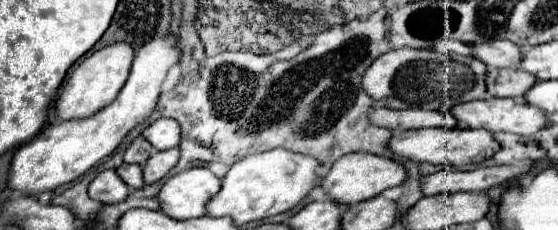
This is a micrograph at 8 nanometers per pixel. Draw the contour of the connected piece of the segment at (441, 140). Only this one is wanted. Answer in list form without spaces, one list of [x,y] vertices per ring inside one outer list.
[[[412,129],[394,133],[388,141],[388,149],[404,159],[412,159],[416,163],[432,163],[432,165],[448,165],[448,167],[462,167],[472,163],[482,163],[490,159],[498,151],[498,143],[494,141],[492,133],[484,129]]]

